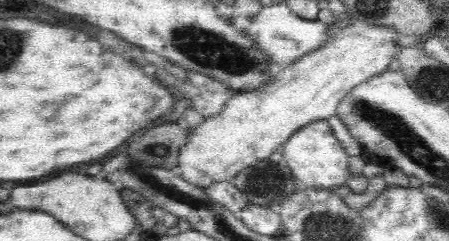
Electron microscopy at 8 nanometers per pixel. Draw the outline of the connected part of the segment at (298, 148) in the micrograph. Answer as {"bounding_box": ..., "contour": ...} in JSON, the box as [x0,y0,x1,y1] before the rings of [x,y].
{"bounding_box":[280,121,351,189],"contour":[[[316,121],[291,134],[282,145],[280,152],[283,162],[303,187],[331,189],[337,184],[345,184],[351,175],[348,155],[333,132],[327,121]]]}

